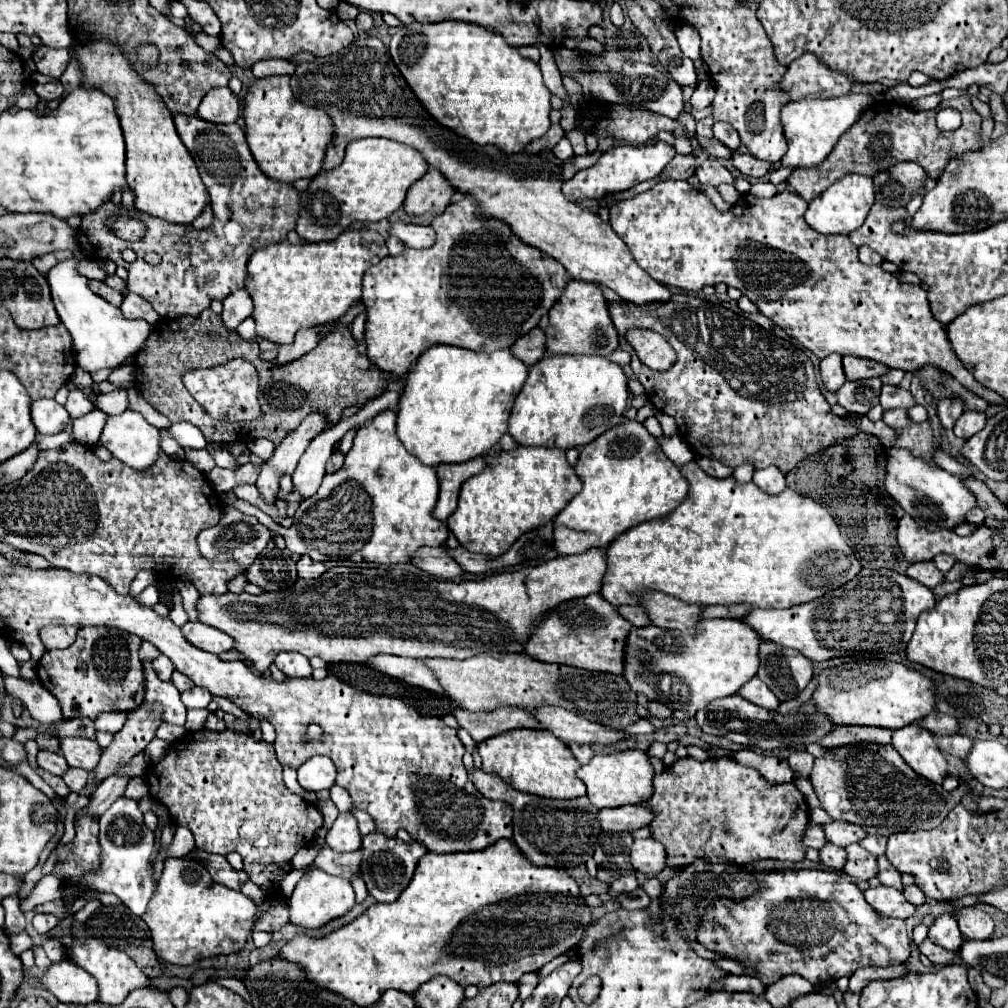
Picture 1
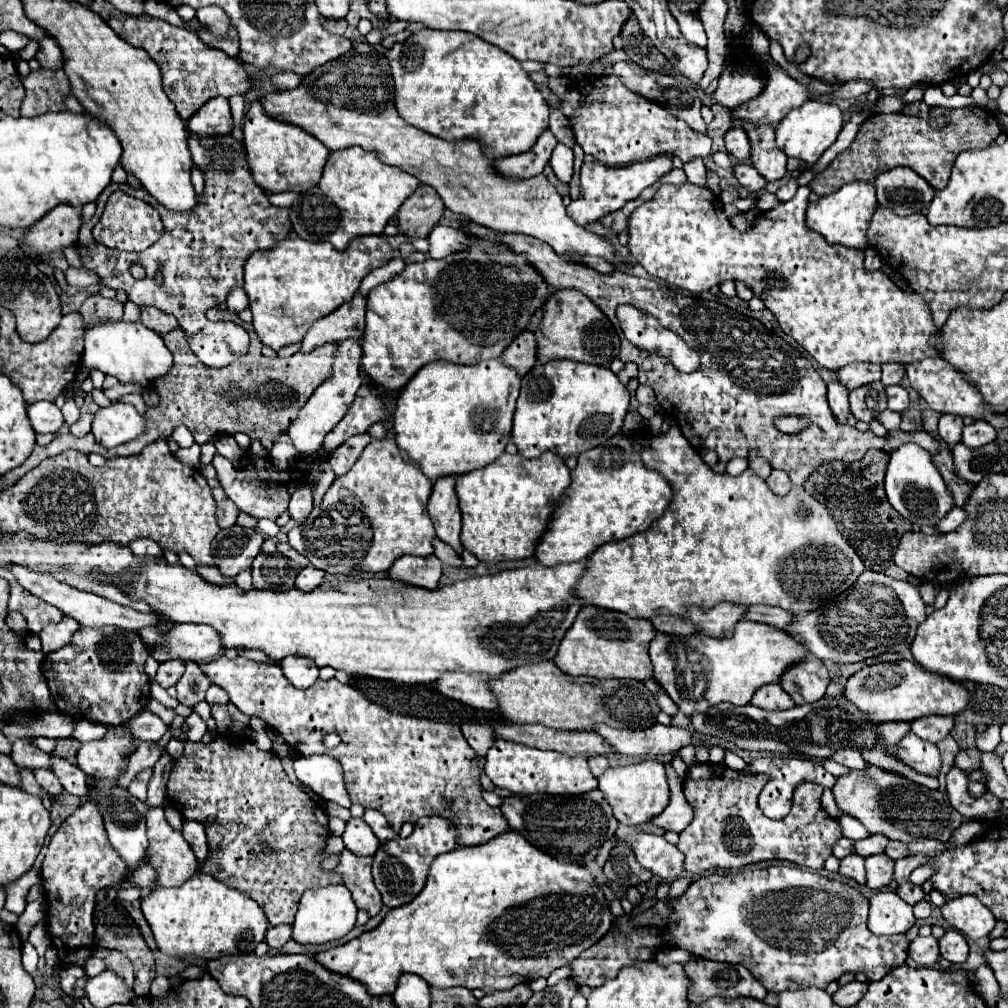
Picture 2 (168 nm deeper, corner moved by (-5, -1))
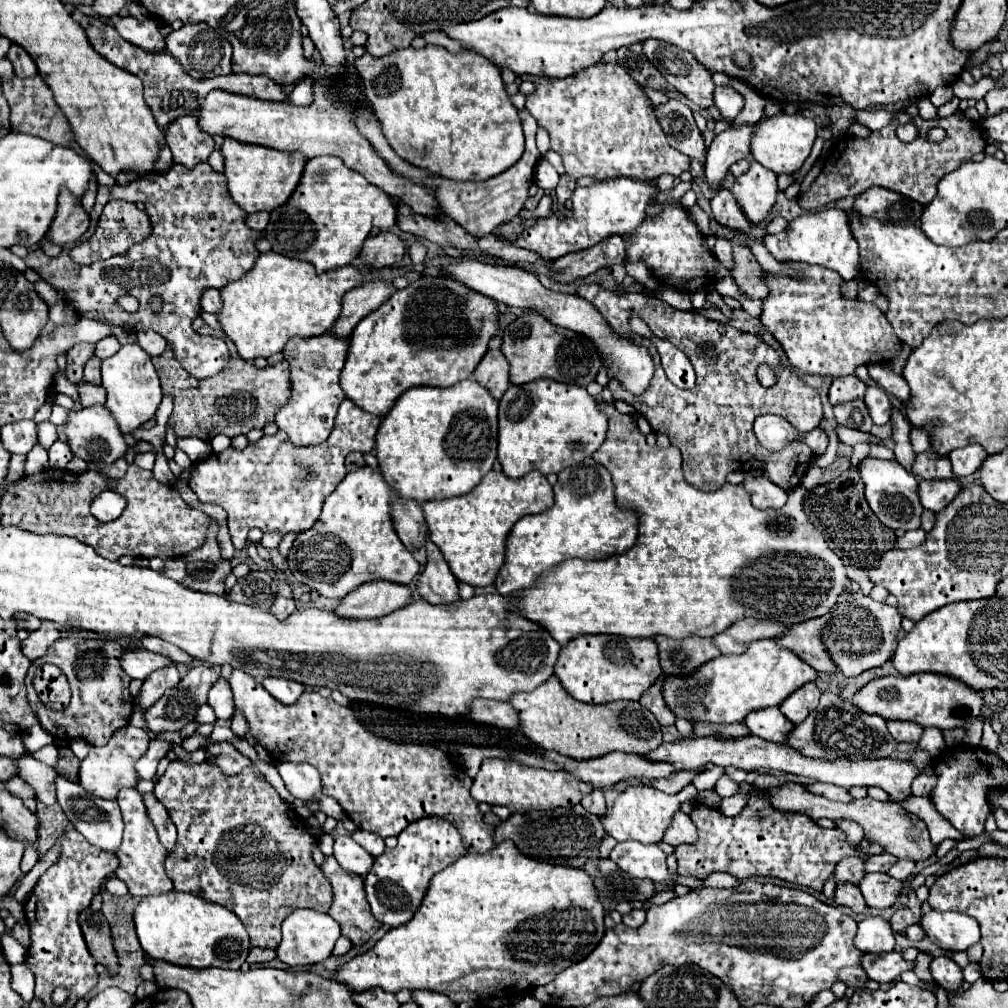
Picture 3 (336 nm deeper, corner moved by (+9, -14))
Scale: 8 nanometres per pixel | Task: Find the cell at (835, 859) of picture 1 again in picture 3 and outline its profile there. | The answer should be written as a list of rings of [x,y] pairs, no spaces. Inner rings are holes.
[[[841,883],[837,885],[834,901],[838,905],[850,907],[854,913],[866,913],[866,907],[868,907],[866,901],[864,901],[864,897],[862,897],[860,889],[849,883]]]

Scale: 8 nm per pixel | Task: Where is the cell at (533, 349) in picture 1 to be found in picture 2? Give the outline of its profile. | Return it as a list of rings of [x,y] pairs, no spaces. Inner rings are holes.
[[[526,330],[502,352],[500,358],[504,364],[514,366],[516,372],[524,376],[536,364],[536,350],[538,350],[538,344],[536,344],[534,332]]]

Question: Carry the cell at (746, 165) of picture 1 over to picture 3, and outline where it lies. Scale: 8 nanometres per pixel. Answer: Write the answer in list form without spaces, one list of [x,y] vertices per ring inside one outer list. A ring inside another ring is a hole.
[[[720,189],[714,195],[714,199],[712,199],[712,215],[714,215],[714,221],[718,221],[720,225],[724,225],[728,229],[742,231],[742,233],[746,233],[750,229],[748,219],[740,211],[740,205],[736,203],[736,199],[732,197],[732,193],[728,189]]]

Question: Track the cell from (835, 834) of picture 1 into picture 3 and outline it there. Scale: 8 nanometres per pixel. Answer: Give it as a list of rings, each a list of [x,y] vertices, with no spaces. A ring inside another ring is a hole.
[[[882,853],[882,855],[872,855],[868,861],[866,861],[866,871],[880,871],[880,873],[886,873],[888,867],[896,863],[896,857],[894,855],[888,855],[888,853]]]

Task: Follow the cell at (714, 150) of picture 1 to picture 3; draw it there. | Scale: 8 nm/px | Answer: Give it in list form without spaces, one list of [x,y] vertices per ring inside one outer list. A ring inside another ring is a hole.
[[[596,63],[570,75],[568,79],[538,79],[534,93],[526,95],[526,109],[550,135],[552,151],[556,151],[574,179],[590,175],[598,181],[614,177],[630,177],[638,181],[654,181],[662,173],[680,177],[688,169],[688,157],[672,149],[654,113],[652,101],[644,95],[642,87],[618,63]]]

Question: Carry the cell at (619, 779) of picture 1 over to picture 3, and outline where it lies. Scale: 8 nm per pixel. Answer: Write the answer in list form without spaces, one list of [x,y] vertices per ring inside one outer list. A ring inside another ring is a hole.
[[[692,783],[673,795],[662,793],[662,791],[648,787],[648,785],[628,787],[622,795],[618,795],[612,811],[606,813],[604,817],[600,817],[600,821],[606,829],[606,833],[612,835],[616,841],[634,839],[634,841],[640,841],[640,843],[660,843],[662,837],[664,837],[664,831],[672,823],[672,815],[676,815],[676,811],[680,809],[682,803],[695,799],[697,795],[698,791]]]

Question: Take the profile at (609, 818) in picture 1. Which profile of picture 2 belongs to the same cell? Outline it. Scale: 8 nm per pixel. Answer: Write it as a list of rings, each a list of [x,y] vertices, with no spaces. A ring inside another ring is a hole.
[[[664,762],[664,768],[666,768],[666,776],[670,780],[670,804],[666,806],[666,810],[662,814],[658,814],[658,818],[652,818],[650,822],[664,830],[680,832],[690,824],[694,812],[682,794],[682,780],[676,774],[676,770],[672,768],[672,762]]]

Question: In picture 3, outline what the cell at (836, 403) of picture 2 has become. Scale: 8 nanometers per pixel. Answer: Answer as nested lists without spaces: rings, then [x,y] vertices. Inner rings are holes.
[[[818,427],[814,431],[810,431],[806,435],[806,445],[816,453],[816,455],[822,455],[826,451],[826,445],[828,445],[828,435]]]

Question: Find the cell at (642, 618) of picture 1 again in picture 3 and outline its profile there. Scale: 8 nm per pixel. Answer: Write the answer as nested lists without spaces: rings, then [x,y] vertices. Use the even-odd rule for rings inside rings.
[[[664,635],[654,637],[660,647],[660,663],[662,675],[690,675],[708,659],[720,655],[720,649],[712,643],[712,639],[702,637],[686,637],[686,639],[670,639]]]

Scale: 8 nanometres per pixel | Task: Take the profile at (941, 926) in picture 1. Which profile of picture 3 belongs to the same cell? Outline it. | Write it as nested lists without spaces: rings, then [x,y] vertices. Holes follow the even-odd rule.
[[[934,957],[930,963],[930,971],[934,981],[946,991],[956,991],[964,983],[962,969],[950,957]]]

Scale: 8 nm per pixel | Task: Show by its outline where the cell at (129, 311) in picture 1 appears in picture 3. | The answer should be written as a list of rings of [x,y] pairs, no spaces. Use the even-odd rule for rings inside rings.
[[[142,331],[136,333],[138,345],[148,353],[148,355],[162,355],[162,351],[166,349],[166,339],[162,335],[158,335],[156,331]]]

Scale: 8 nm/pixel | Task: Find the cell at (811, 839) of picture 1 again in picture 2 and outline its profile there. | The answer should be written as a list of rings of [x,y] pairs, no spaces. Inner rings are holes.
[[[840,838],[836,844],[834,844],[834,850],[832,850],[832,854],[836,856],[836,858],[844,858],[844,856],[848,856],[848,854],[852,854],[854,850],[852,850],[852,840],[848,840],[848,838]]]

